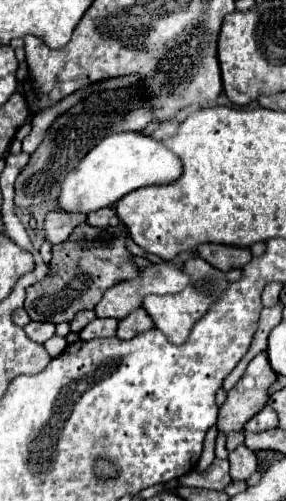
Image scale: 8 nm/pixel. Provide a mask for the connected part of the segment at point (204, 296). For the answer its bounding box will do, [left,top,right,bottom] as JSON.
[142,256,228,344]

